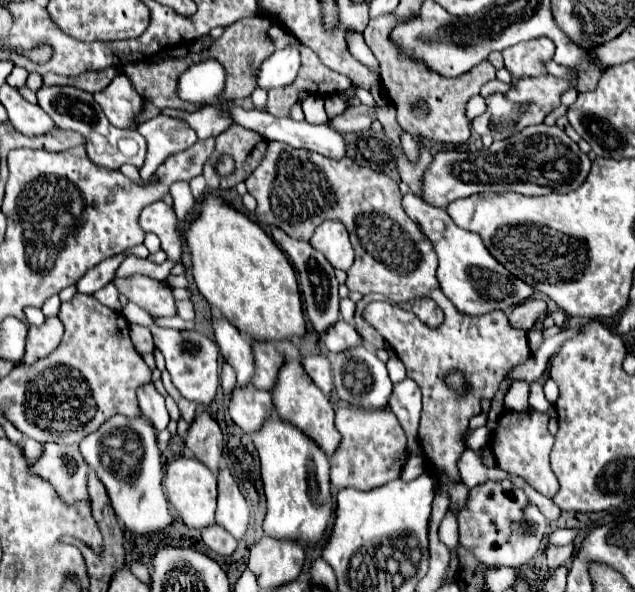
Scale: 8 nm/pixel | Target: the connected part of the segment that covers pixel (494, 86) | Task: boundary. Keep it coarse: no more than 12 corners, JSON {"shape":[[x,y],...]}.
{"shape":[[491,80],[481,88],[481,96],[487,98],[495,92],[509,90],[509,84]]}

